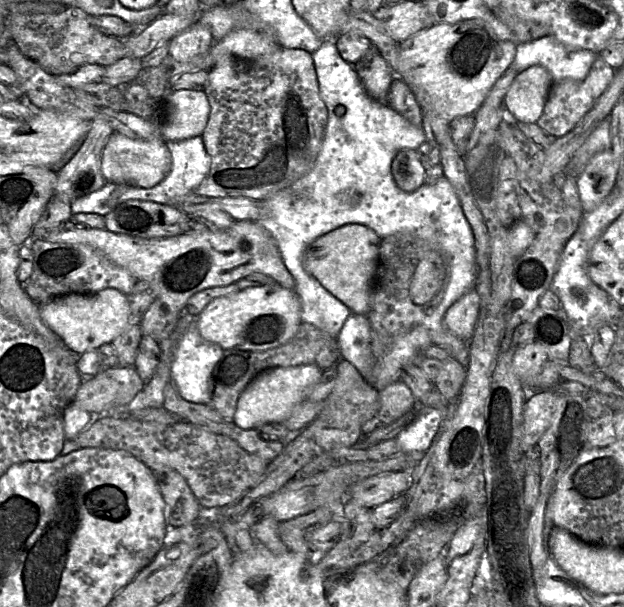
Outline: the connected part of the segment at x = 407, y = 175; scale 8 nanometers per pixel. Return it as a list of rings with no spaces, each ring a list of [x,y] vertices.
[[[399,150],[391,166],[393,178],[403,191],[414,192],[425,183],[426,168],[418,159],[416,150]]]

